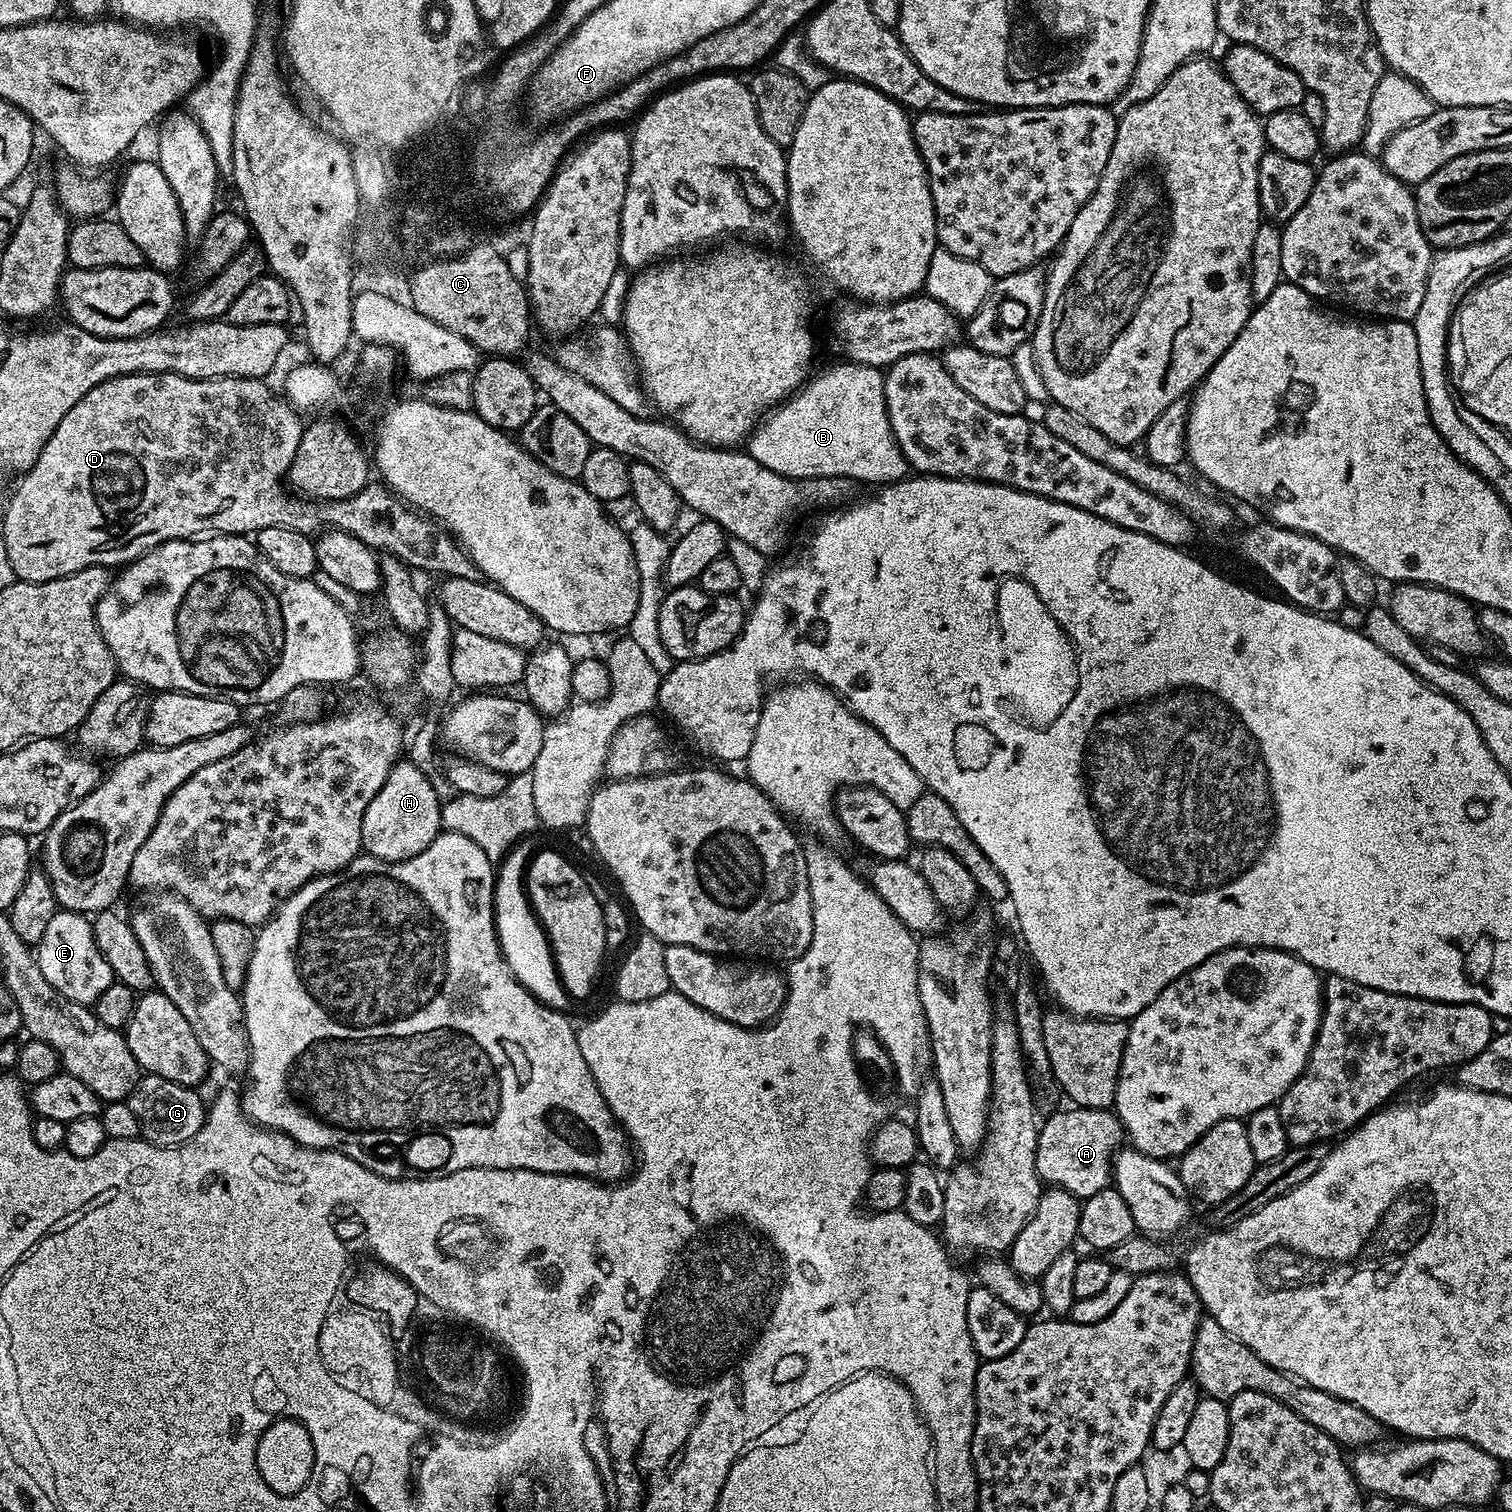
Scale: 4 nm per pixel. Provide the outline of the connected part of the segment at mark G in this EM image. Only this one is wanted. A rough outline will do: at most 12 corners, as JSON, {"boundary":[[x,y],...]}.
{"boundary":[[141,1075],[128,1096],[140,1136],[187,1144],[206,1100],[161,1076]]}

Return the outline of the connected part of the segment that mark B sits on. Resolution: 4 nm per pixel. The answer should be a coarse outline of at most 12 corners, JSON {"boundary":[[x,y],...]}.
{"boundary":[[836,364],[761,419],[755,461],[793,480],[909,475],[881,369]]}

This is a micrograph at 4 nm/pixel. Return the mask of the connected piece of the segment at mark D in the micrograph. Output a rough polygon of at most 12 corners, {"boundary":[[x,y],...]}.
{"boundary":[[135,372],[58,422],[4,512],[15,579],[316,524],[477,579],[370,482],[284,492],[263,379]]}

